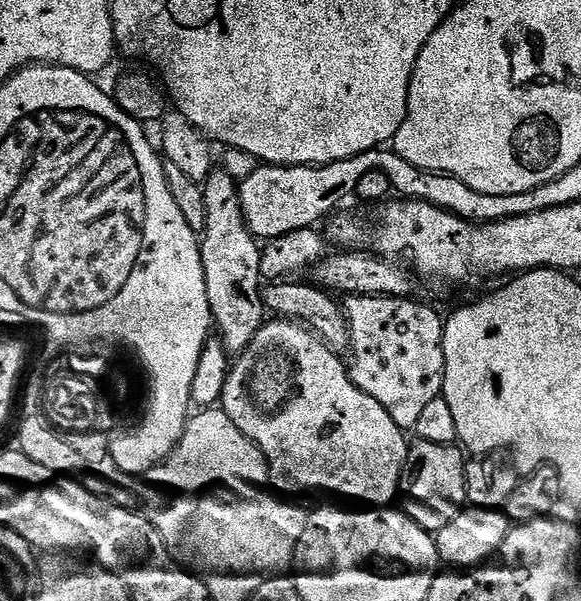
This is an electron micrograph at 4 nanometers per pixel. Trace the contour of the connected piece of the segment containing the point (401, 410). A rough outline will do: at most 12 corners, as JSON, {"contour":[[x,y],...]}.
{"contour":[[351,295],[349,376],[403,429],[445,390],[445,319]]}

